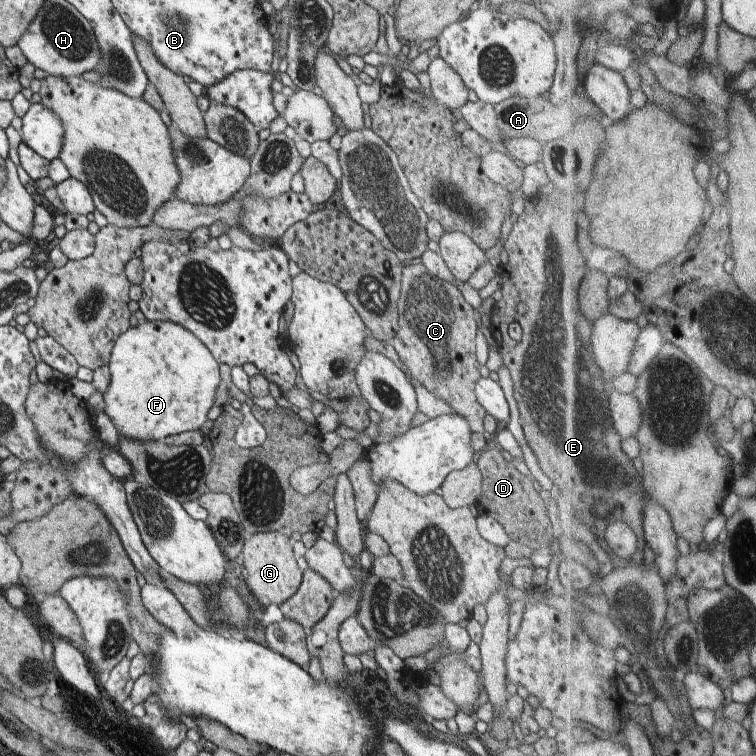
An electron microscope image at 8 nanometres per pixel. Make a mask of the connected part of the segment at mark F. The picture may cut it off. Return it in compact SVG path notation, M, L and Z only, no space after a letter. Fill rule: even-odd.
M146 321L144 324L138 324L136 328L126 330L126 332L116 340L107 367L109 368L111 380L108 389L103 393L103 412L108 415L108 418L112 421L114 427L116 427L120 437L134 441L161 441L171 435L200 430L201 426L207 420L208 411L214 405L214 395L221 383L219 363L214 359L210 350L208 350L208 348L188 330L185 330L182 326L171 321Z

